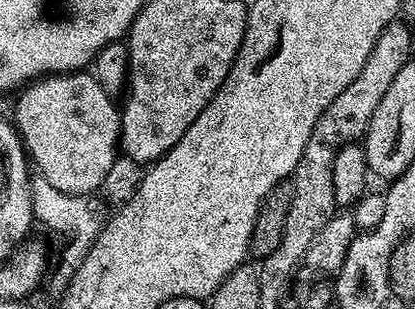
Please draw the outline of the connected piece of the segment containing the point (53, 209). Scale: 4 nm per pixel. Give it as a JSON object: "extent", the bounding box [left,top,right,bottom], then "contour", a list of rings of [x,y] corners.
{"extent":[30,176,104,292],"contour":[[[34,176],[30,179],[30,199],[37,223],[47,226],[54,234],[66,234],[66,247],[62,250],[62,259],[58,267],[53,267],[54,286],[58,292],[65,291],[70,284],[70,278],[76,272],[76,268],[84,260],[84,256],[92,248],[92,244],[98,239],[98,234],[104,225],[104,214],[93,201],[93,197],[85,194],[65,194],[60,188],[52,188],[48,180],[41,176]]]}

